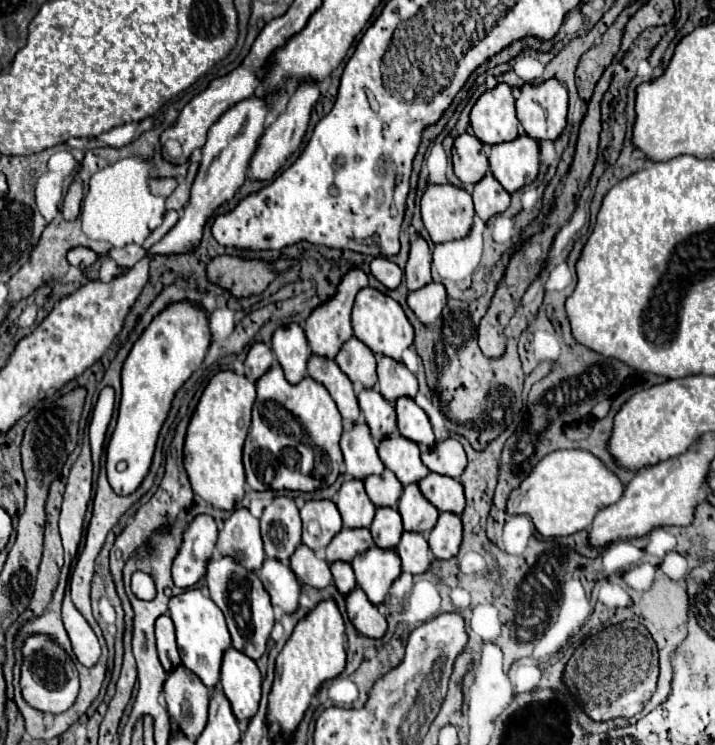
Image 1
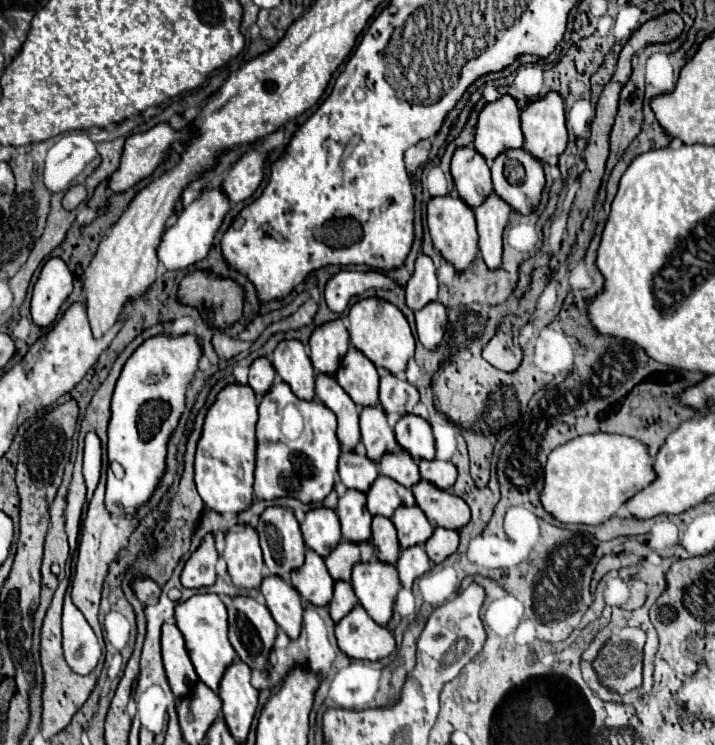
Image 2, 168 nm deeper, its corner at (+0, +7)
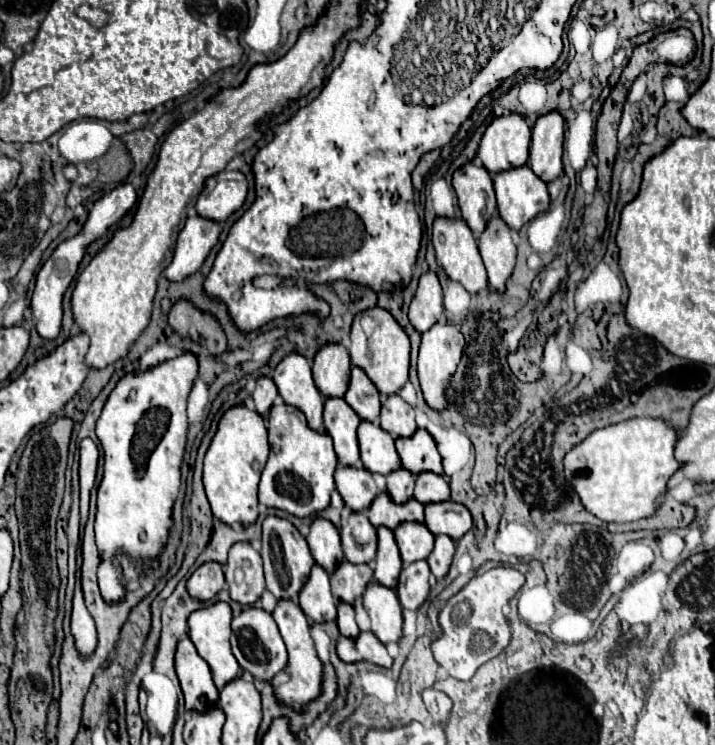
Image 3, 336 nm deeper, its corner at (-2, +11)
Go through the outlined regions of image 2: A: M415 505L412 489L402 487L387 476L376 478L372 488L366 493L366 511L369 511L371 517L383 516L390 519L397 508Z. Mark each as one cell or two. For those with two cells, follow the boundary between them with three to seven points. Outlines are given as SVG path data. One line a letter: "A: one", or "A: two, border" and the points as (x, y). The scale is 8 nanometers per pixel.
A: one

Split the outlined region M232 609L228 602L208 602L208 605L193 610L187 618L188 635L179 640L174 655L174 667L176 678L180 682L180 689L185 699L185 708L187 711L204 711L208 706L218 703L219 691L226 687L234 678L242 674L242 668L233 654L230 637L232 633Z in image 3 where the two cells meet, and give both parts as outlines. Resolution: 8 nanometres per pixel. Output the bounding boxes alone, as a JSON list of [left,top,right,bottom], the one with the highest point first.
[[187,602,242,692],[174,635,218,711]]

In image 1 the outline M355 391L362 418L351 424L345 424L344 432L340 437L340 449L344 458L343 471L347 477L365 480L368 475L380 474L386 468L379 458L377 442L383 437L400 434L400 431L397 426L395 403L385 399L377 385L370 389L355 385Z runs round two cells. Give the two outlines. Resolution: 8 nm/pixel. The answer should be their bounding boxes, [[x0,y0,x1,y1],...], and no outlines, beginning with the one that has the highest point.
[[355,385,400,442],[340,418,386,480]]

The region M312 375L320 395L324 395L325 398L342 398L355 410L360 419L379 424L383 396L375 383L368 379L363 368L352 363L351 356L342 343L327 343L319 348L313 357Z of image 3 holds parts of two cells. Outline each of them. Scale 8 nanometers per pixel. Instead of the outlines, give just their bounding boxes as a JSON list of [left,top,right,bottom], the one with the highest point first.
[[312,343,351,398],[342,363,382,424]]

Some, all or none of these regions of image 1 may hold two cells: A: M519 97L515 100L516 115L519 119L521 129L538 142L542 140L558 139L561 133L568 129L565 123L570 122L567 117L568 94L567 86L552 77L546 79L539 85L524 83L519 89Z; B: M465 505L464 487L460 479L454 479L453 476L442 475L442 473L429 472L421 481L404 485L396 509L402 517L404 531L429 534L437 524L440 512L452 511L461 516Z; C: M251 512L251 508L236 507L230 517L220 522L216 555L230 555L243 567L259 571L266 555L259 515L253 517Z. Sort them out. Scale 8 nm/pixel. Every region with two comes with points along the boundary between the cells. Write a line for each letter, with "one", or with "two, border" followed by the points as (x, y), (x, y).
A: one
B: two, border (418, 482), (420, 492), (440, 511)
C: one

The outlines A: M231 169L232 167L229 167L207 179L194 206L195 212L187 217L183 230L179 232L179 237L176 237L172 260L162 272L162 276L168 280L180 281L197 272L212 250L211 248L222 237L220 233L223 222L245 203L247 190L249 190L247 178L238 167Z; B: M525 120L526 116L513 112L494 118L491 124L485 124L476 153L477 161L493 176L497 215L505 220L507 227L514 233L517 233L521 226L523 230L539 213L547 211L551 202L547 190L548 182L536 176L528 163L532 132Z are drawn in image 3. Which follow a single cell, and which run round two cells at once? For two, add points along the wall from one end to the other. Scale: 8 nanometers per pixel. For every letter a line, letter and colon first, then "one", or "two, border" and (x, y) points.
A: two, border (194, 212), (208, 218), (222, 224)
B: two, border (527, 163), (502, 169), (492, 175)

